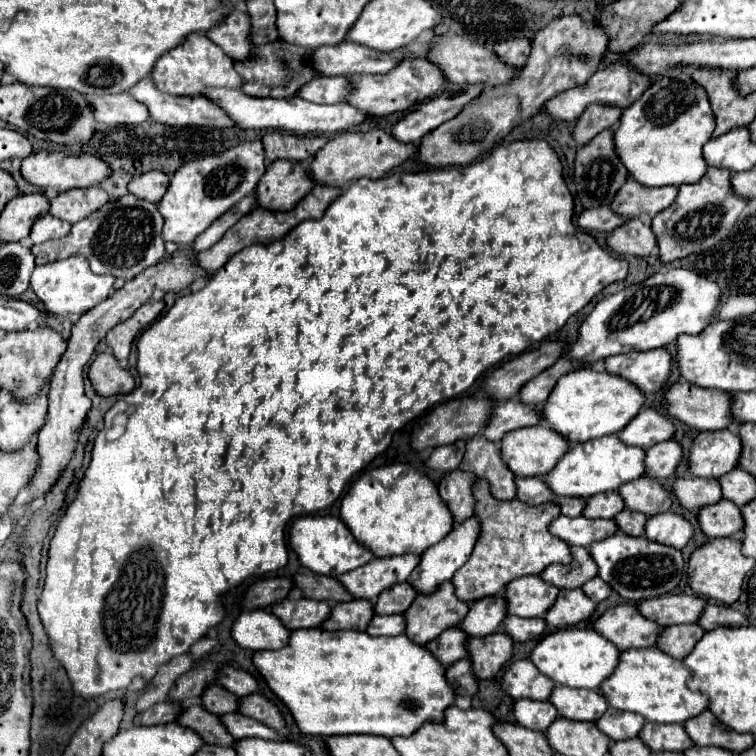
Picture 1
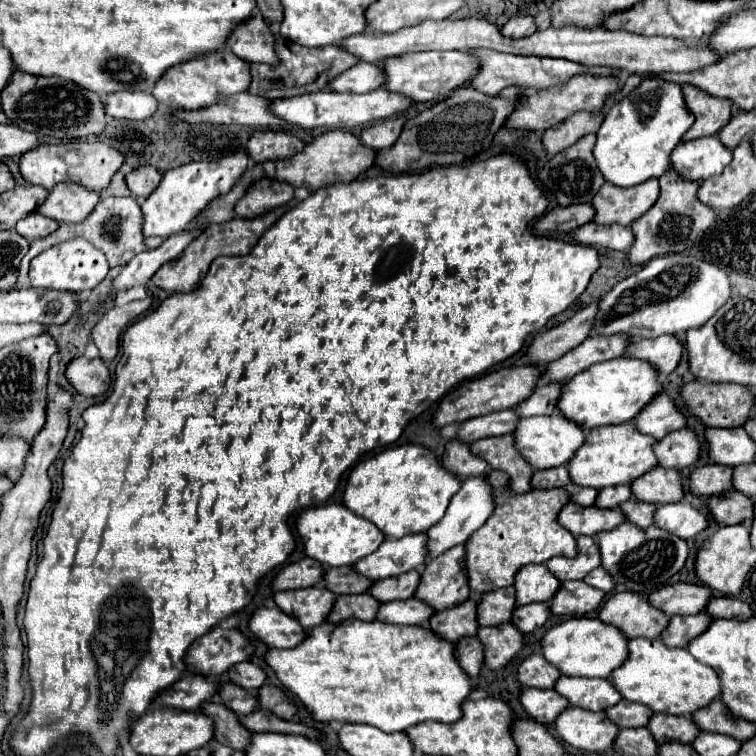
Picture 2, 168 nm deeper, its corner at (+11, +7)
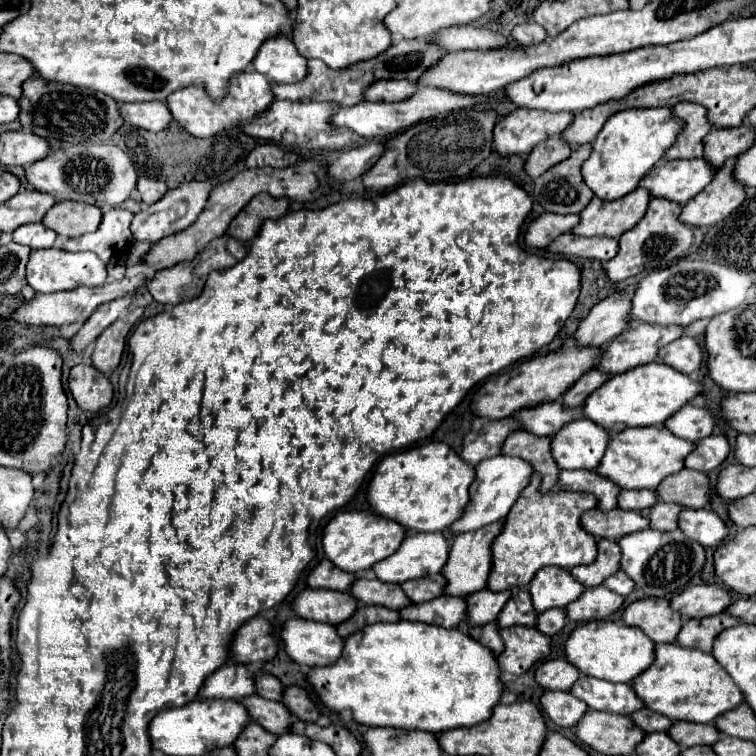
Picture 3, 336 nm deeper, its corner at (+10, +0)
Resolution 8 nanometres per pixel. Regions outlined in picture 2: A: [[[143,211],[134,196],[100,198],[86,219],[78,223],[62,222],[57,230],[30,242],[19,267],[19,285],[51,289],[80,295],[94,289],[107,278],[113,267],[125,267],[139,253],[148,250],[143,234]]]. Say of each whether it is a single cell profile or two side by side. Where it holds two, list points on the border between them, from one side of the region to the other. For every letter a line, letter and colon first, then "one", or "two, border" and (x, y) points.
A: two, border (110, 267), (96, 247), (84, 237), (77, 236), (39, 252), (29, 263), (28, 275)

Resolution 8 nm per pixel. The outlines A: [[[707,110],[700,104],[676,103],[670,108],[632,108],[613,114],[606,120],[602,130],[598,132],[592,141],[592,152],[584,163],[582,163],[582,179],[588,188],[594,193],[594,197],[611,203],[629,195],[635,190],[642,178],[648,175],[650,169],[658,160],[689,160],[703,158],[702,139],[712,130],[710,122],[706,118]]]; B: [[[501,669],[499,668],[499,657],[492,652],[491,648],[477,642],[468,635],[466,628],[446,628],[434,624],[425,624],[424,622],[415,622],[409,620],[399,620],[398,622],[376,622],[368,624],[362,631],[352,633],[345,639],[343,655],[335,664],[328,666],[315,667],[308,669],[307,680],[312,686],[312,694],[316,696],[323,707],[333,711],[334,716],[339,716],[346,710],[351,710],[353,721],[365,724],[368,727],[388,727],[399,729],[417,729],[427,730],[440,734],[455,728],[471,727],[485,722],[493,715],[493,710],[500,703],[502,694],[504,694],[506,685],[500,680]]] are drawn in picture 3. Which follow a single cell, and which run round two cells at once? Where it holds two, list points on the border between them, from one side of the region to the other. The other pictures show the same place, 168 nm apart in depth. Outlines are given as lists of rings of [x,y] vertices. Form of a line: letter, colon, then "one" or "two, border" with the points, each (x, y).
A: two, border (671, 109), (670, 112), (682, 122), (682, 126), (675, 140), (663, 153), (663, 157)
B: one

